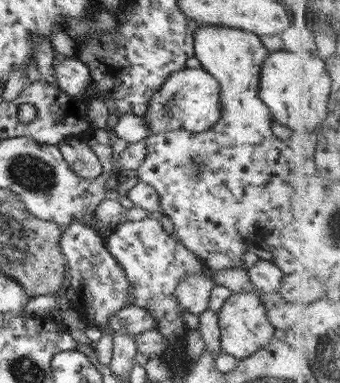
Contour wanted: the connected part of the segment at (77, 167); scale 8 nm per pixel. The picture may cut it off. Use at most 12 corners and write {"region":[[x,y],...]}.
{"region":[[83,137],[56,147],[77,177],[92,182],[102,174],[95,150]]}

